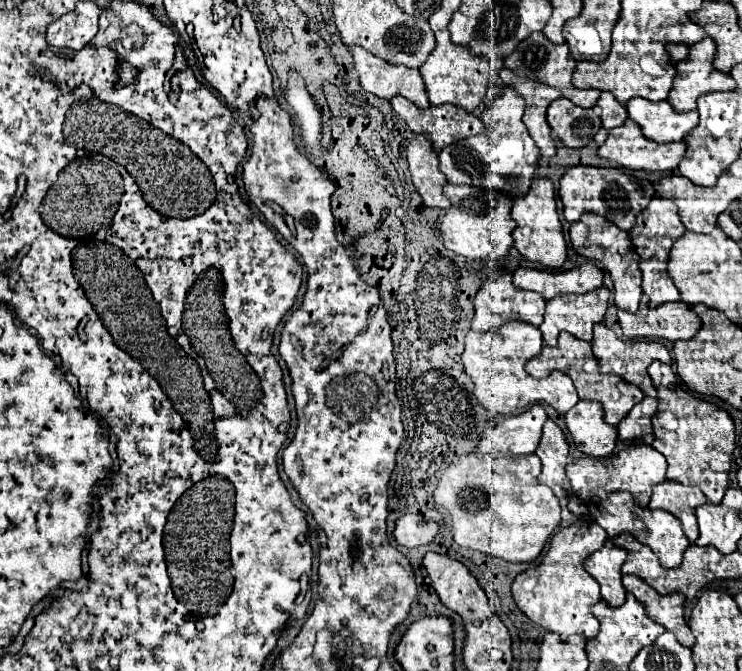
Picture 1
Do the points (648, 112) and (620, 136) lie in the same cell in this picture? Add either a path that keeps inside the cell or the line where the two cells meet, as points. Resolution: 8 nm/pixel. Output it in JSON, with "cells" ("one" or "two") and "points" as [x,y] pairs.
{"cells":"two","points":[[628,118],[638,123],[643,135],[654,142],[672,143],[685,140]]}

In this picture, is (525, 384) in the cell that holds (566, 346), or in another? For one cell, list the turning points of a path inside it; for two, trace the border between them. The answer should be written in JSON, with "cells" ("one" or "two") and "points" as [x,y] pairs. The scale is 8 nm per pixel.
{"cells":"two","points":[[544,344],[539,355],[535,358],[530,358],[526,362],[525,371],[537,379],[547,378],[553,371],[561,371],[565,375]]}

